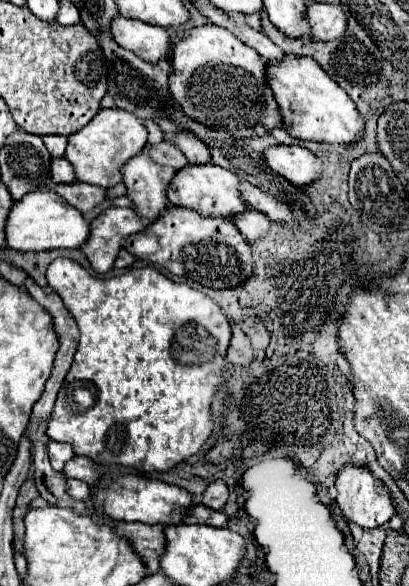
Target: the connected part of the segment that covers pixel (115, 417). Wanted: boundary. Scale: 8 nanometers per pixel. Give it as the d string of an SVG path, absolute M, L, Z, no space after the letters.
M56 258L48 266L46 280L60 294L60 298L64 300L64 306L72 312L72 316L76 318L78 328L80 328L80 342L78 342L78 350L76 350L76 356L74 356L74 364L72 364L68 376L64 378L64 384L58 392L56 406L52 410L52 418L48 422L48 430L46 430L48 438L56 440L56 442L72 444L74 454L96 460L96 464L100 464L100 466L106 466L106 468L134 468L138 472L164 472L172 466L176 466L178 462L190 458L192 454L196 454L212 432L210 404L212 404L212 400L218 392L218 384L222 380L222 368L226 364L224 356L226 356L230 336L232 336L230 322L224 316L222 308L212 298L208 298L206 294L190 288L188 284L172 282L170 278L166 278L164 274L160 274L158 270L154 270L150 266L148 268L132 268L128 272L124 272L122 276L94 278L78 262L68 260L68 258Z

